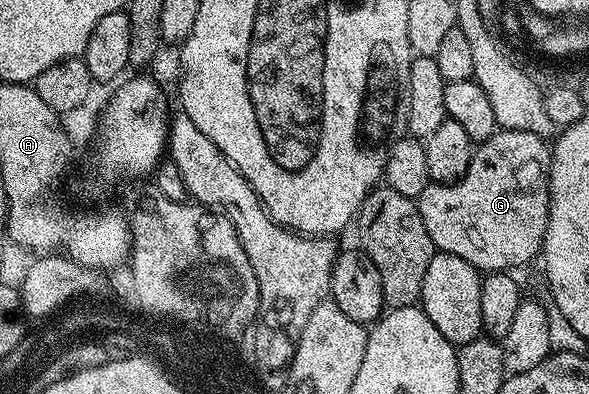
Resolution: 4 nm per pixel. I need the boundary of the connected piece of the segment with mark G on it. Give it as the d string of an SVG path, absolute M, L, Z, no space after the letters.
M499 129L473 153L467 173L454 184L430 183L415 202L436 250L463 257L483 273L508 272L529 262L544 246L546 223L549 220L548 142L537 134L522 130Z

